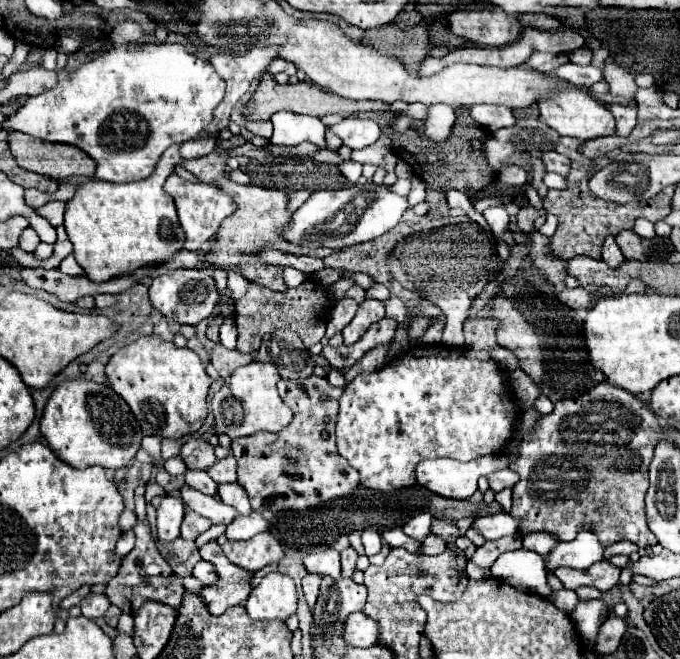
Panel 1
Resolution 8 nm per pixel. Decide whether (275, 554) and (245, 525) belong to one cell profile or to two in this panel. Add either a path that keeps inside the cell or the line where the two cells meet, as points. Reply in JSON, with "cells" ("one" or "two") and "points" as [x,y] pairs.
{"cells":"two","points":[[228,541],[240,542],[243,540],[249,540],[249,538],[253,538],[253,536],[256,536],[261,532],[269,531]]}

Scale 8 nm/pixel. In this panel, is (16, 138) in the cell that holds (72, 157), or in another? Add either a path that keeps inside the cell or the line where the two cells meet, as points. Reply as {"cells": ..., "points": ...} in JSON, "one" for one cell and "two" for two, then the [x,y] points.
{"cells":"one","points":[[44,150]]}

